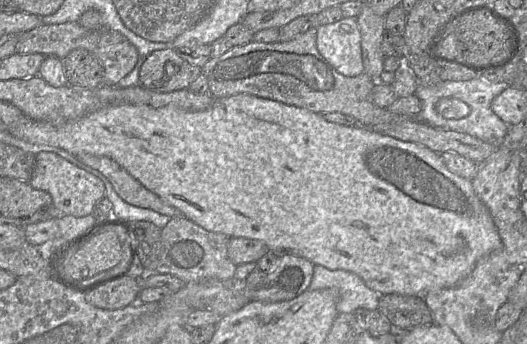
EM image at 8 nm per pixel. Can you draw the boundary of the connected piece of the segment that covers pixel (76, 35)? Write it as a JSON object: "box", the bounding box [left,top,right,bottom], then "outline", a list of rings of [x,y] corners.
{"box":[16,22,138,85],"outline":[[[79,22],[60,24],[41,24],[20,34],[16,44],[16,53],[39,53],[45,56],[66,57],[72,50],[84,49],[97,57],[104,70],[104,84],[115,85],[129,74],[138,60],[137,48],[122,34],[110,28],[86,29]]]}

